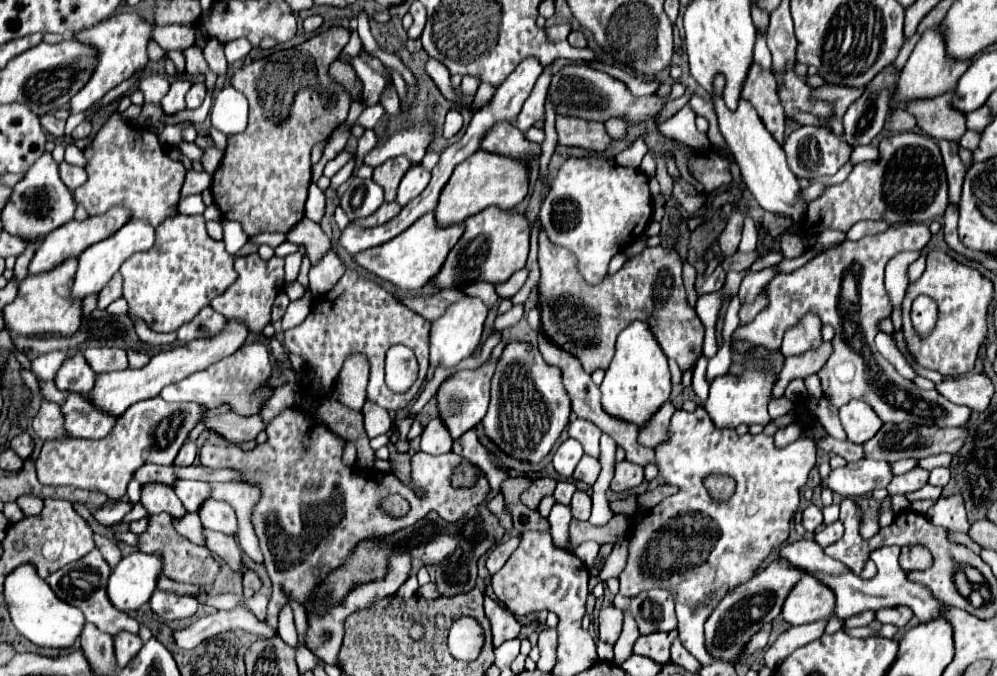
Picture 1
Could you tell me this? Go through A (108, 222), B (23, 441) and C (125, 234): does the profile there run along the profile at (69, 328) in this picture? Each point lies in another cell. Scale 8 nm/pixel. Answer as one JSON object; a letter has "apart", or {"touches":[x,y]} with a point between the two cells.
{"A":{"touches":[54,267]},"B":"apart","C":{"touches":[72,282]}}

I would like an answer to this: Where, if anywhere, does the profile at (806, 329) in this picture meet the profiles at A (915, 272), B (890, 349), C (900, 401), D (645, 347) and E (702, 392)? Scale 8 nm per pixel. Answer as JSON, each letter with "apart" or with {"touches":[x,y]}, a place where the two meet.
{"A":"apart","B":"apart","C":{"touches":[798,323]},"D":"apart","E":"apart"}

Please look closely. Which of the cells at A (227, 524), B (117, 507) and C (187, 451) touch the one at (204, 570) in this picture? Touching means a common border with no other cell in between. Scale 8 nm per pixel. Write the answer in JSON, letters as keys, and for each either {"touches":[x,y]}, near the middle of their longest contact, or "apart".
{"A":"apart","B":"apart","C":"apart"}

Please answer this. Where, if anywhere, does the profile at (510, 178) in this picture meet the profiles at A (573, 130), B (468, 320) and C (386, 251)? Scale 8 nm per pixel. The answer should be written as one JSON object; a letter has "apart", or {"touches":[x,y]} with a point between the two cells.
{"A":"apart","B":"apart","C":{"touches":[444,226]}}

